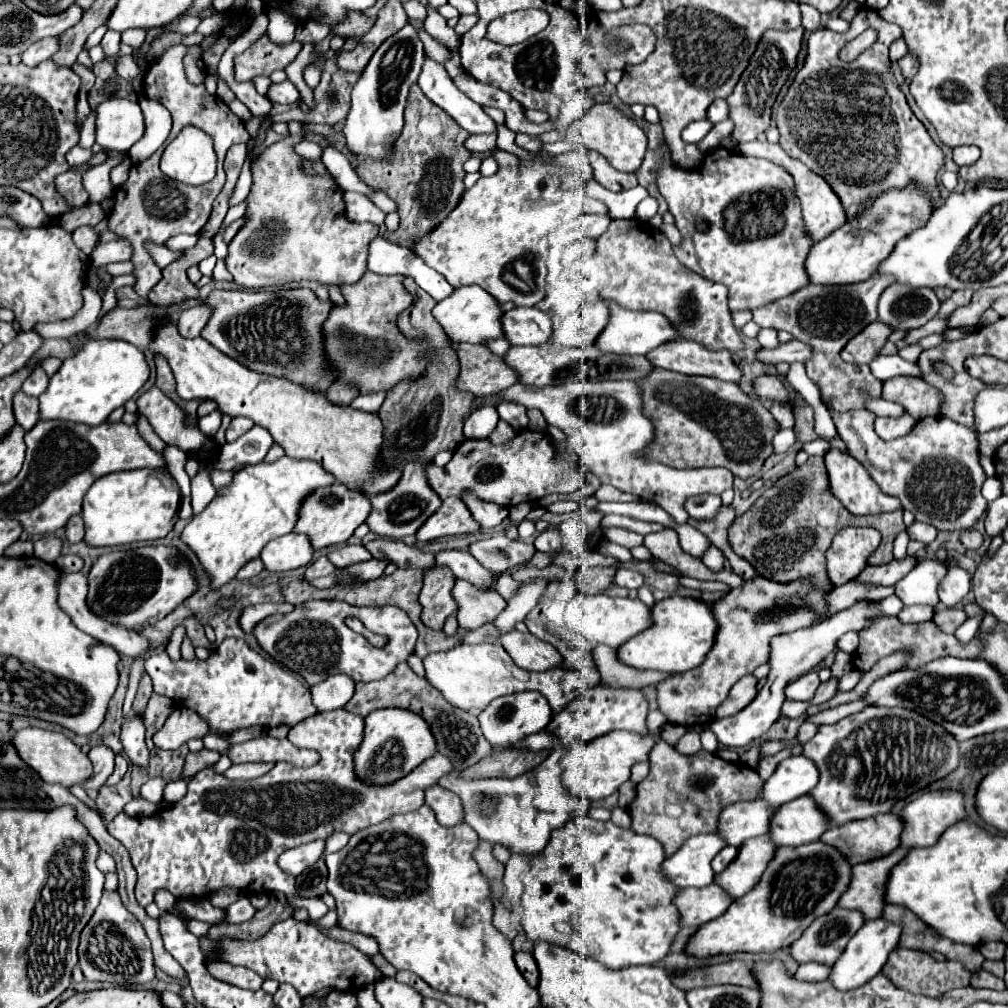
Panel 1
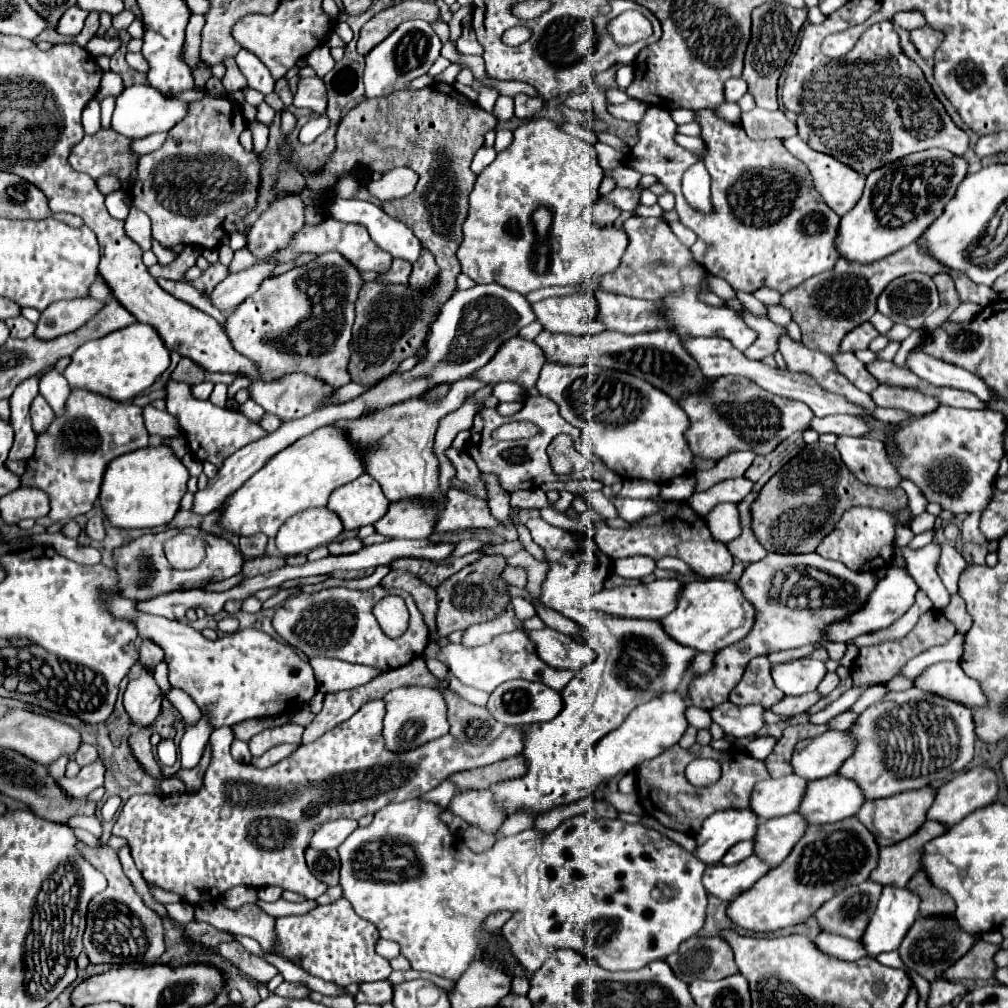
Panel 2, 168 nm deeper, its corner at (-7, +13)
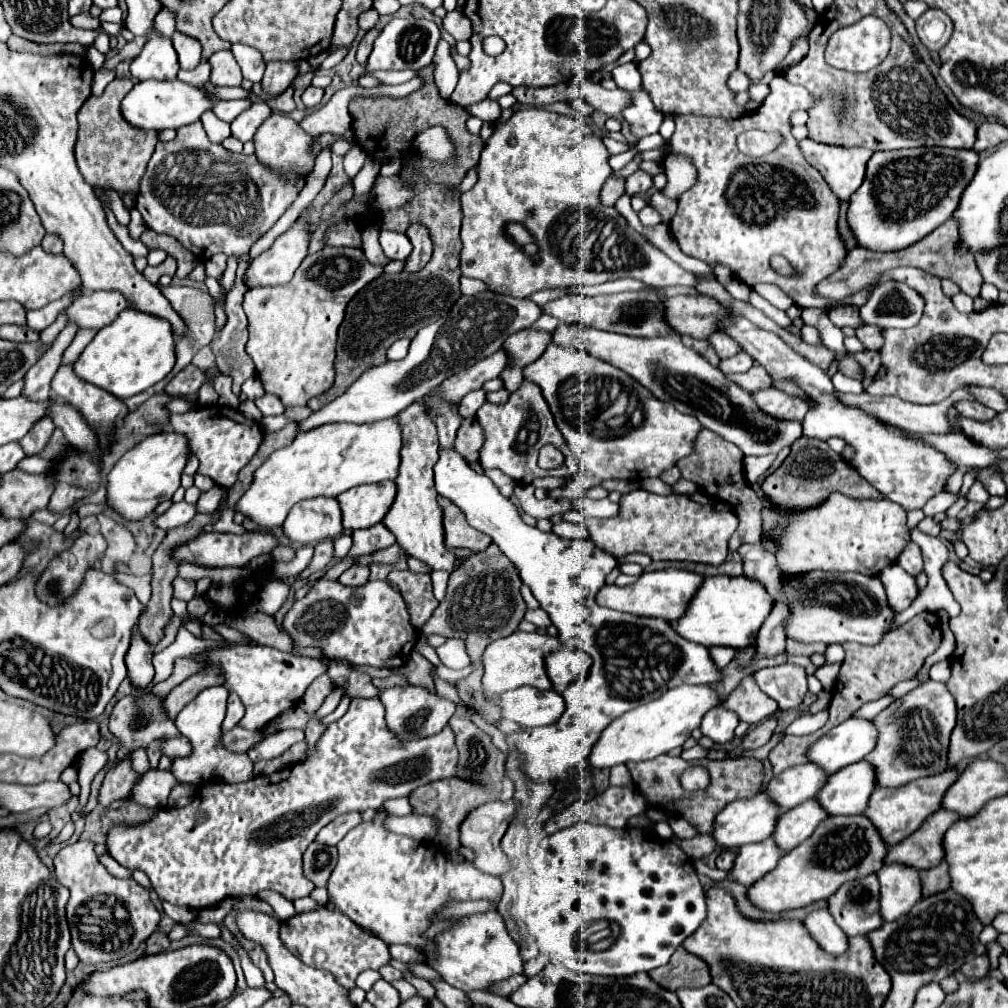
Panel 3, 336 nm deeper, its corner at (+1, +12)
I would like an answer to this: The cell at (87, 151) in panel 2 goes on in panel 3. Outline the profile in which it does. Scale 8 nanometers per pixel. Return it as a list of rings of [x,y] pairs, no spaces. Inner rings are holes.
[[[114,79],[102,97],[90,97],[78,111],[80,129],[74,147],[78,169],[90,185],[102,185],[118,193],[138,191],[138,181],[158,143],[156,131],[140,131],[128,125],[120,113],[120,101],[132,87],[134,83],[130,79]]]

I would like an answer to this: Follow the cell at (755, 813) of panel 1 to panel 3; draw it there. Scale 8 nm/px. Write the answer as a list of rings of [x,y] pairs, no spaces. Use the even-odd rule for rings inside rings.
[[[794,765],[788,767],[786,771],[782,771],[780,775],[772,777],[764,789],[764,793],[784,811],[796,807],[798,803],[804,803],[808,799],[812,799],[818,789],[826,783],[828,775],[812,765]]]

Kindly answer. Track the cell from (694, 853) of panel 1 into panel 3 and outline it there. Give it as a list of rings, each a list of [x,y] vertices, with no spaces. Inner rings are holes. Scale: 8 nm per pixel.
[[[758,793],[752,799],[740,799],[740,801],[728,803],[728,807],[724,807],[720,815],[716,815],[714,829],[710,835],[720,849],[732,849],[732,847],[742,847],[746,843],[758,843],[772,835],[778,815],[780,815],[780,809],[764,793]]]

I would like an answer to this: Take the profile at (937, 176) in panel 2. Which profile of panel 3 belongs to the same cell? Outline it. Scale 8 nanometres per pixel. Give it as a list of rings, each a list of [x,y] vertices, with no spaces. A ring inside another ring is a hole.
[[[920,147],[920,149],[898,149],[898,151],[878,151],[866,163],[866,177],[860,189],[850,199],[848,205],[848,225],[860,247],[870,251],[900,251],[916,241],[924,239],[936,227],[946,223],[954,209],[958,207],[964,187],[974,177],[978,163],[978,153],[972,149],[946,149],[946,147]]]

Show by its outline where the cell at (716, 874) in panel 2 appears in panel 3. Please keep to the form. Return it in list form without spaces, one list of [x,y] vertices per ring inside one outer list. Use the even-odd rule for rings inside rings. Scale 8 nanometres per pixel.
[[[772,837],[766,841],[760,841],[760,843],[744,845],[744,847],[740,847],[734,867],[730,869],[730,875],[736,883],[750,887],[760,877],[770,873],[778,865],[782,855],[784,855],[784,851],[780,851],[776,847]]]

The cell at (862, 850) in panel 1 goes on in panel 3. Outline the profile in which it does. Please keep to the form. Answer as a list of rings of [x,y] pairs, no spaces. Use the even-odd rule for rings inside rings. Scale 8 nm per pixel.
[[[954,769],[944,771],[940,775],[934,777],[924,777],[924,779],[916,779],[912,783],[908,783],[906,787],[896,787],[896,789],[884,789],[884,787],[876,787],[874,793],[868,799],[868,807],[864,811],[864,815],[872,821],[872,825],[878,829],[880,837],[884,839],[884,843],[896,845],[902,839],[906,839],[908,835],[912,835],[922,821],[932,815],[936,809],[940,809],[940,801],[944,791],[948,789],[948,785],[952,785],[952,781],[958,777],[958,773]]]

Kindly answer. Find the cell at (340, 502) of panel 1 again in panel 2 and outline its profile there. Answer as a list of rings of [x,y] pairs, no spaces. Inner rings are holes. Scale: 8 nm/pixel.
[[[362,474],[354,482],[334,490],[328,502],[328,508],[344,522],[344,530],[358,530],[374,524],[388,512],[388,506],[390,502],[380,484],[368,474]]]

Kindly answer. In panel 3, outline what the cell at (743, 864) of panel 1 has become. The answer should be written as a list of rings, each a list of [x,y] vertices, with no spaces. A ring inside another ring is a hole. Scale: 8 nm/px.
[[[808,799],[794,809],[780,813],[780,819],[776,821],[776,831],[772,837],[776,839],[776,845],[782,851],[792,851],[796,845],[806,841],[816,825],[826,819],[828,815],[822,811],[822,807],[816,803],[816,799]]]

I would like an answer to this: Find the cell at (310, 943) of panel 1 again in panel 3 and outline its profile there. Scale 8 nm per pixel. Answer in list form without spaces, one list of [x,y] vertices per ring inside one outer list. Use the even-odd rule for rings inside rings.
[[[320,905],[312,911],[298,913],[288,921],[282,921],[280,939],[290,949],[290,953],[294,953],[308,967],[330,971],[344,989],[356,987],[354,981],[362,971],[378,971],[382,965],[388,965],[390,961],[388,945],[382,939],[366,933],[360,925],[352,923],[346,915],[342,915],[330,905]]]

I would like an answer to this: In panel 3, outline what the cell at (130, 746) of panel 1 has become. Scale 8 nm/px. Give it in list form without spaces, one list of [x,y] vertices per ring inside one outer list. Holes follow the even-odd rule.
[[[138,633],[132,637],[130,649],[126,653],[126,667],[128,667],[128,679],[134,687],[144,689],[150,685],[154,677],[152,647]]]

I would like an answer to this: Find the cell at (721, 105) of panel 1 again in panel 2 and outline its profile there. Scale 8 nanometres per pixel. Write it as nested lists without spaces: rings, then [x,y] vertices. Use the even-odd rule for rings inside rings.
[[[730,78],[726,82],[726,102],[738,102],[746,94],[748,86],[744,78]]]

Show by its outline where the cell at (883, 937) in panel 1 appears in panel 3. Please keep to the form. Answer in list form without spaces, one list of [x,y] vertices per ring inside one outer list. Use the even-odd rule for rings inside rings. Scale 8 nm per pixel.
[[[884,865],[878,873],[880,881],[880,915],[884,923],[906,915],[920,901],[920,877],[916,869],[900,865]]]

